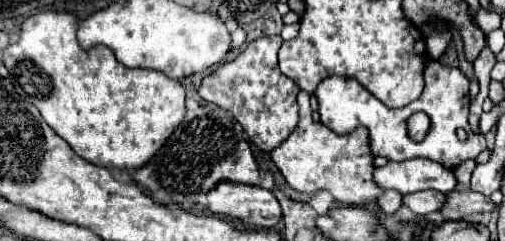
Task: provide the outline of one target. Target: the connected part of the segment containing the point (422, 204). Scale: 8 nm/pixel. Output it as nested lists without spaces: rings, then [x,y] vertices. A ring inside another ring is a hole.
[[[419,191],[411,195],[403,195],[403,205],[407,205],[415,215],[441,211],[443,203],[445,203],[445,195],[439,191]]]

